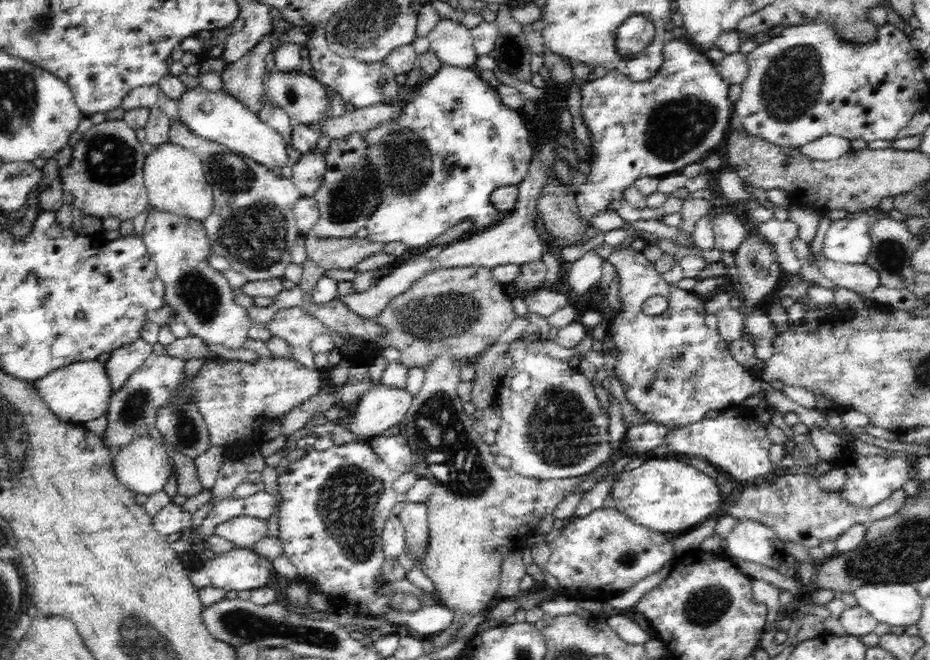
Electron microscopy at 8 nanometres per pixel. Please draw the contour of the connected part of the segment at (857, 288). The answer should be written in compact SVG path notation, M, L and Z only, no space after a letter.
M821 252L817 259L810 258L816 268L840 289L846 288L858 295L872 295L878 287L882 286L877 270L866 264L840 264L830 262Z

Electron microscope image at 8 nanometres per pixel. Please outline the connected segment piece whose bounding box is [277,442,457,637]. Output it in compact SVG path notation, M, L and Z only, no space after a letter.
M348 442L342 446L334 445L324 451L310 451L299 460L291 462L288 470L277 478L280 495L282 495L278 514L278 536L284 547L286 558L296 567L298 576L306 577L310 584L318 583L322 592L328 596L333 610L352 608L354 614L364 618L380 618L384 622L394 622L394 626L406 626L416 630L419 637L436 636L446 631L454 622L457 612L447 610L440 604L412 609L398 609L392 605L392 594L380 593L388 586L382 568L386 560L383 552L381 534L386 520L393 515L394 506L398 502L398 494L393 489L397 479L395 471L378 458L369 443Z

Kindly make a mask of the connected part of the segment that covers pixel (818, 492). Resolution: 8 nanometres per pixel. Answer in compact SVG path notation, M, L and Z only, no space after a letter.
M806 473L787 474L746 485L737 496L739 499L729 504L727 515L737 519L756 520L770 527L786 544L800 544L808 549L819 546L822 541L835 542L841 534L854 525L864 524L868 528L880 519L891 517L902 508L907 496L904 489L898 489L877 506L863 510L843 504L839 500L839 491L820 488L818 480L806 478Z

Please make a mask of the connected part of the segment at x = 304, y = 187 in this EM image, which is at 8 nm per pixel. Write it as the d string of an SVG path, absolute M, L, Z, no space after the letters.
M316 147L293 166L291 181L302 197L312 197L322 186L326 170L326 154Z

